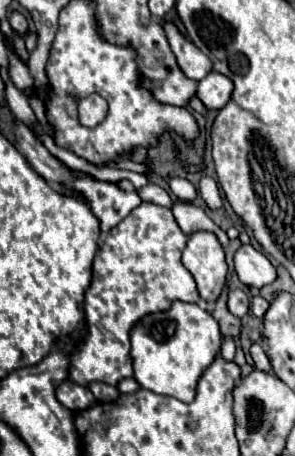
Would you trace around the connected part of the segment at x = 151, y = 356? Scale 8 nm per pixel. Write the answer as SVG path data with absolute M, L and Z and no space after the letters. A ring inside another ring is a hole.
M175 300L169 310L143 316L131 328L131 360L133 378L145 390L171 396L181 402L195 398L197 382L203 370L215 360L221 350L223 334L215 318L197 304Z

